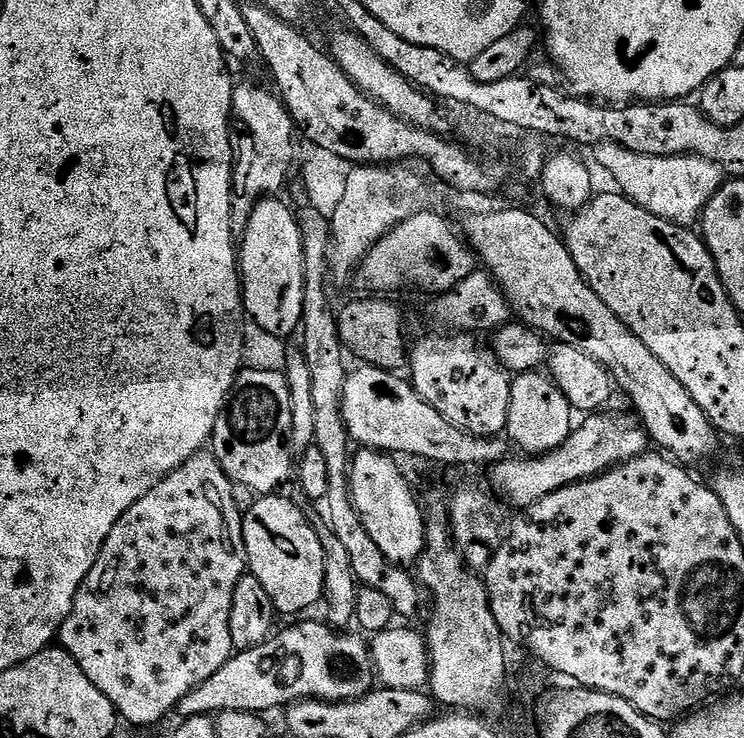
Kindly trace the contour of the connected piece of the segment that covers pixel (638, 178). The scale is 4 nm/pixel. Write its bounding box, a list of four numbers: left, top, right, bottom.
[590,142,726,227]

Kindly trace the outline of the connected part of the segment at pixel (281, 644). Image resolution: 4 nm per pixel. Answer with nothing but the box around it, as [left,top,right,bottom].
[174,620,377,718]

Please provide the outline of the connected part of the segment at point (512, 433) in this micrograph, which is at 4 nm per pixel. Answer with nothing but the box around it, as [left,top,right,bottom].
[506,370,574,454]

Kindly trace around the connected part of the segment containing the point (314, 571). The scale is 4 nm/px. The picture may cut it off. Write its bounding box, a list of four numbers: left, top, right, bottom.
[243,494,324,616]

